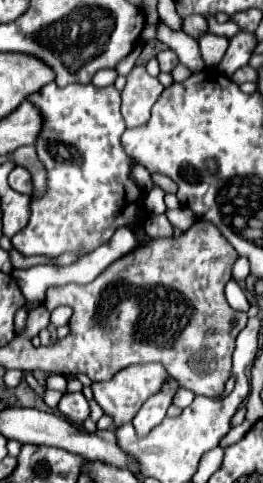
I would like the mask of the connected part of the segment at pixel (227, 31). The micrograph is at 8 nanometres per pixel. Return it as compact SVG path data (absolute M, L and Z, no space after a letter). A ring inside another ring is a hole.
M206 16L206 20L208 20L208 24L210 24L210 32L216 34L216 36L232 38L232 36L236 36L236 34L240 32L240 28L238 28L232 20L228 20L228 22L224 22L224 24L218 24L218 22L214 20L214 16Z

